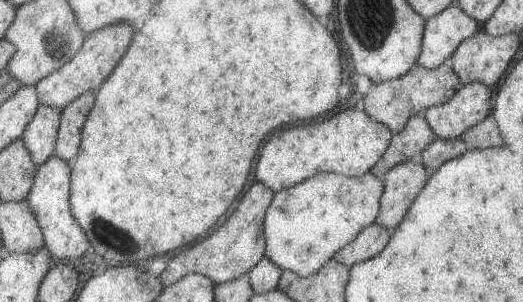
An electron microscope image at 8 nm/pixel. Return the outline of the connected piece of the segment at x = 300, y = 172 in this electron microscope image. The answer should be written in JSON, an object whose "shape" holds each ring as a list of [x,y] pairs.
{"shape":[[[349,108],[334,114],[332,118],[317,118],[304,122],[304,126],[286,128],[274,134],[260,150],[254,168],[255,180],[267,186],[273,193],[298,184],[317,172],[336,173],[345,177],[357,177],[370,170],[388,148],[391,130],[372,120],[364,111]]]}

